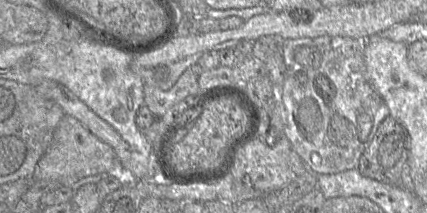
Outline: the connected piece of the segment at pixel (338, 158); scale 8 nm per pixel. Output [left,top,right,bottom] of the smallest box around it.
[279,36,389,175]

